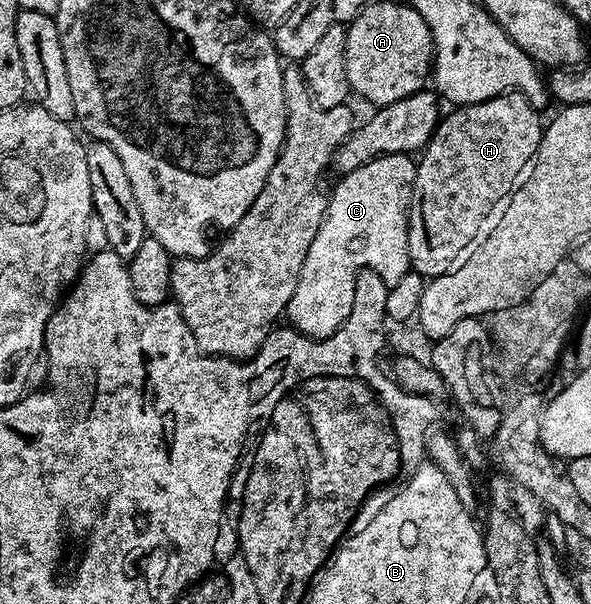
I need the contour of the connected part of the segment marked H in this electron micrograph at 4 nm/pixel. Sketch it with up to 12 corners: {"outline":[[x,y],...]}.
{"outline":[[519,92],[455,107],[414,170],[422,278],[457,268],[538,153]]}

